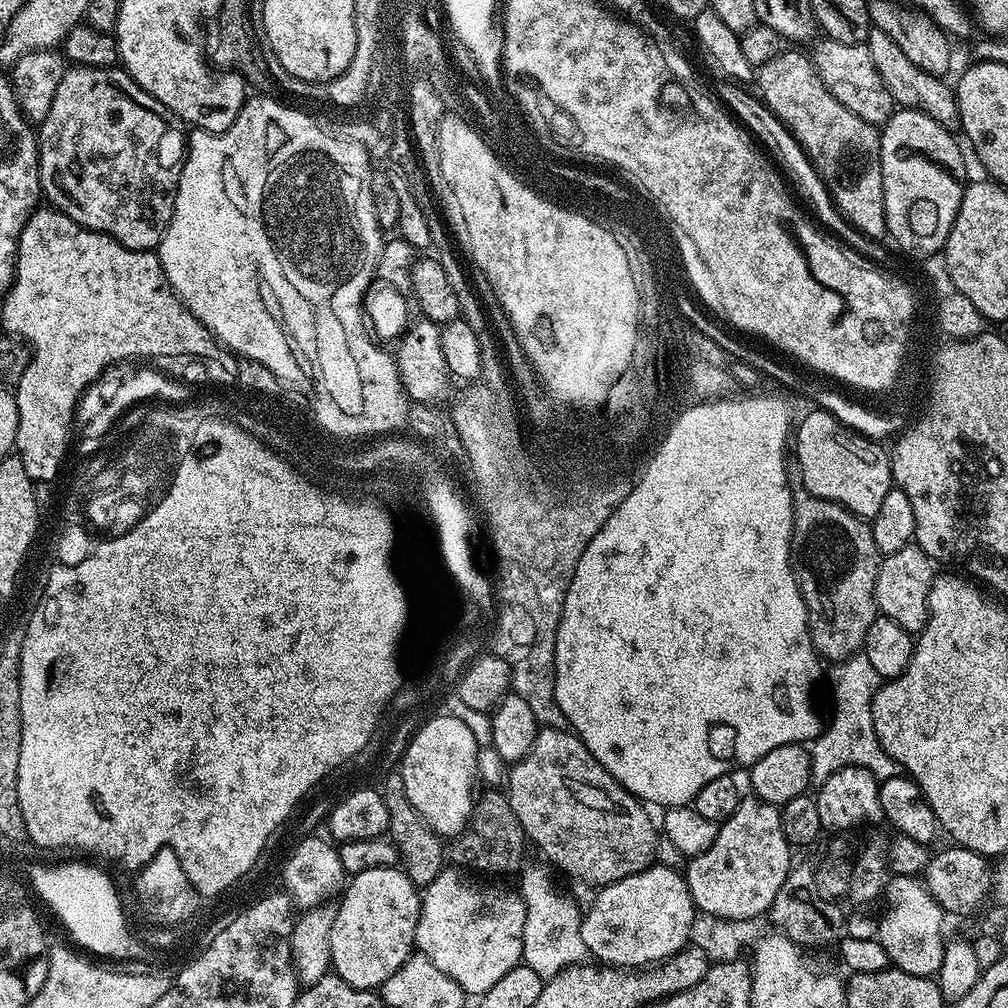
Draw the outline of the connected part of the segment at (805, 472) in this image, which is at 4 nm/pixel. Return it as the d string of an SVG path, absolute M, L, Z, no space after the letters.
M813 410L804 416L804 421L794 428L794 444L796 440L796 464L800 467L800 480L804 483L803 491L810 496L833 500L848 508L856 516L871 518L878 514L878 506L882 506L882 498L892 487L892 461L889 453L884 453L884 444L877 442L852 428L848 428L838 418L823 410Z

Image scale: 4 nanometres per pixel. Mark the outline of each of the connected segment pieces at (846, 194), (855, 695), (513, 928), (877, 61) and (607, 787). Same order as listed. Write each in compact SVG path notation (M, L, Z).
M780 51L778 58L766 62L755 73L754 84L760 87L759 99L768 105L807 152L844 219L867 236L887 237L877 125L848 110L826 88L809 57L807 60L800 52L788 51Z
M857 654L835 661L829 668L832 668L828 672L828 680L832 683L832 721L823 725L820 735L810 744L813 781L830 778L830 774L846 766L870 770L870 774L874 774L880 782L901 775L900 765L886 754L886 750L882 750L878 734L874 734L872 699L880 689L882 678L878 670L874 670L870 658Z
M456 866L445 867L434 882L427 885L421 897L419 922L415 930L415 947L430 958L438 970L454 978L467 995L484 995L500 978L521 963L524 951L526 908L523 896L512 889L484 882L482 878Z
M872 28L866 43L870 56L874 58L874 64L878 66L878 74L882 74L882 82L890 90L893 101L900 108L913 108L915 112L921 112L934 118L934 122L938 122L946 129L959 129L960 115L956 93L949 81L947 84L947 79L914 66L914 62L910 62L910 58L906 58L906 54L902 54L902 49L894 43L894 38L886 38L882 30Z
M541 727L537 731L535 744L531 748L530 754L520 760L519 763L513 765L509 771L506 783L506 795L510 802L511 809L514 810L514 814L518 817L519 824L524 830L525 837L531 843L533 841L556 867L586 884L596 884L595 886L613 884L622 878L633 876L642 870L653 867L654 861L656 860L656 845L658 843L657 821L655 824L655 822L648 817L649 809L645 807L641 801L637 800L635 796L631 796L631 794L597 762L594 756L590 754L589 748L581 742L580 737L567 729Z

